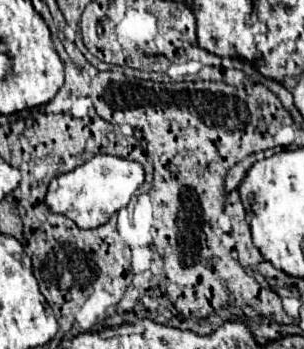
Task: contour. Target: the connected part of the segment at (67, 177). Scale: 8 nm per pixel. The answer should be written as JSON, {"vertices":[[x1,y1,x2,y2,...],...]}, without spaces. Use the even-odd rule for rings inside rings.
{"vertices":[[97,154,89,162,77,166,75,170,55,176,51,180,47,192,47,206,53,212,71,218,79,228,91,230,107,224,113,212,125,208,143,182,145,182,145,170,139,162,109,154]]}

